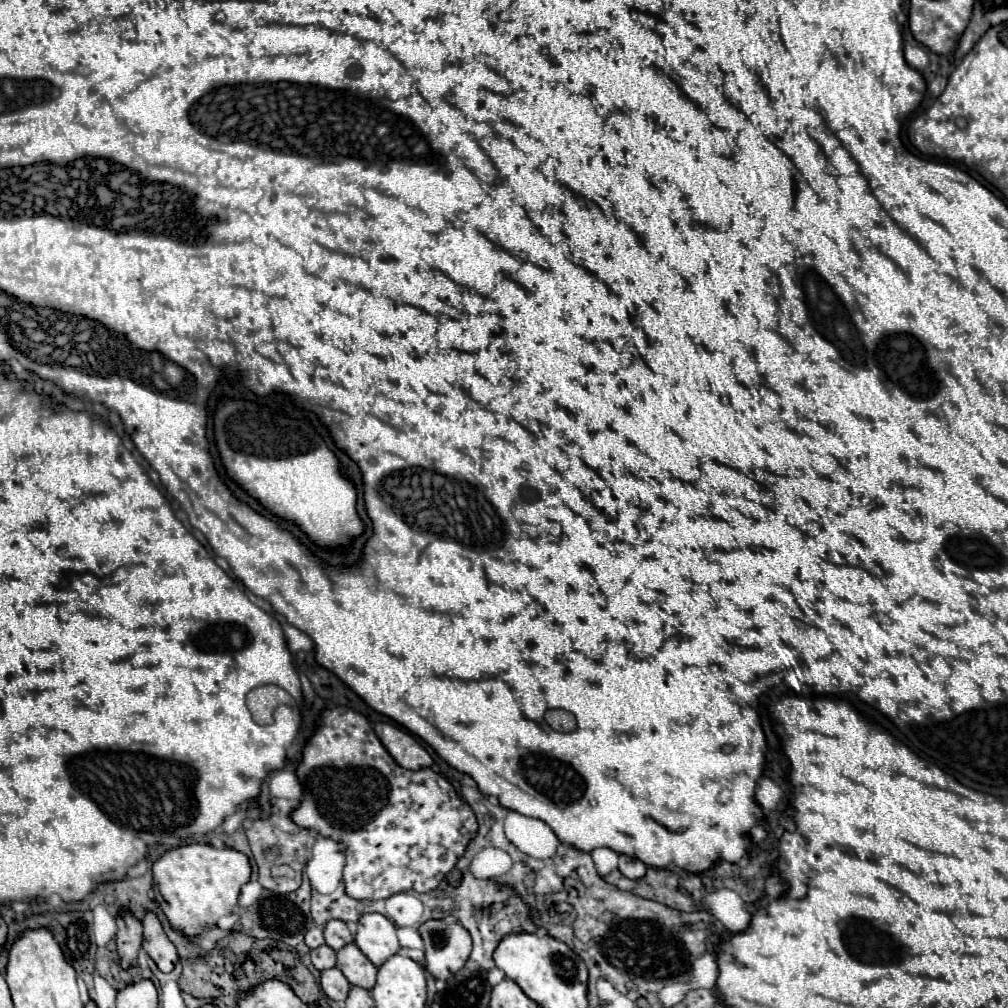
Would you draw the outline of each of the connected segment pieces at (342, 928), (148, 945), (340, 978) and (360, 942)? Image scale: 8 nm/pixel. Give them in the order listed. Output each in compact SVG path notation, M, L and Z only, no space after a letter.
M329 920L329 924L325 924L323 930L325 930L325 942L333 950L339 950L345 944L353 942L353 936L351 936L351 932L343 920Z
M147 910L141 922L143 922L143 948L145 948L145 952L157 962L159 970L171 972L175 962L179 960L179 956L177 956L175 946L167 938L159 918L155 916L155 912Z
M329 968L329 970L321 972L321 988L329 998L341 1002L347 998L351 984L349 984L349 980L345 980L345 976L339 968Z
M375 912L359 918L355 944L375 966L381 966L389 956L399 952L395 924L387 916Z

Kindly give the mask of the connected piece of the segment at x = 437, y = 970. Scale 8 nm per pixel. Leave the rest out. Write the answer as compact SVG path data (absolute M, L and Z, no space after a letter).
M431 918L419 926L425 944L425 968L437 978L449 978L459 972L469 958L469 932L449 918Z

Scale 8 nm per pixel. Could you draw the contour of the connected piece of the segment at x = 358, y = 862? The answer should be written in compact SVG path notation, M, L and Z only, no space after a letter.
M335 706L335 708L325 708L321 712L321 718L319 718L319 724L313 732L313 736L305 742L303 746L303 758L301 762L297 764L297 770L295 770L301 786L303 786L303 798L299 800L299 806L291 812L291 820L301 826L301 828L307 828L307 830L313 830L325 838L331 838L339 844L345 846L345 868L343 868L343 882L345 882L345 892L347 896L351 898L359 898L359 900L381 900L381 898L389 898L391 894L397 894L397 892L403 892L403 890L415 890L415 892L433 892L439 888L439 884L443 882L443 878L455 868L457 860L465 854L467 846L469 846L469 840L473 840L473 836L477 836L477 818L471 810L471 806L467 802L463 802L455 788L439 774L435 774L431 768L423 768L423 770L417 770L417 772L411 772L411 770L405 770L401 768L393 758L391 754L385 750L385 746L381 744L381 740L375 736L373 728L369 726L367 718L347 706Z

